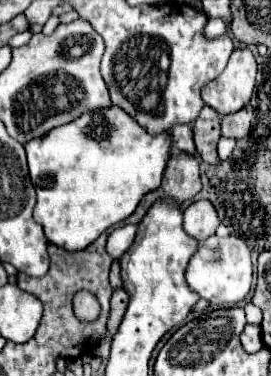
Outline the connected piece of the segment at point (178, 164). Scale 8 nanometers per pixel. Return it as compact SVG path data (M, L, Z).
M172 148L172 154L168 158L160 188L144 194L136 212L130 218L126 218L124 222L120 222L118 226L138 224L144 218L150 204L162 196L172 196L178 202L184 202L184 200L196 196L200 192L200 188L202 186L200 186L200 174L198 174L198 156L182 152L178 148Z

